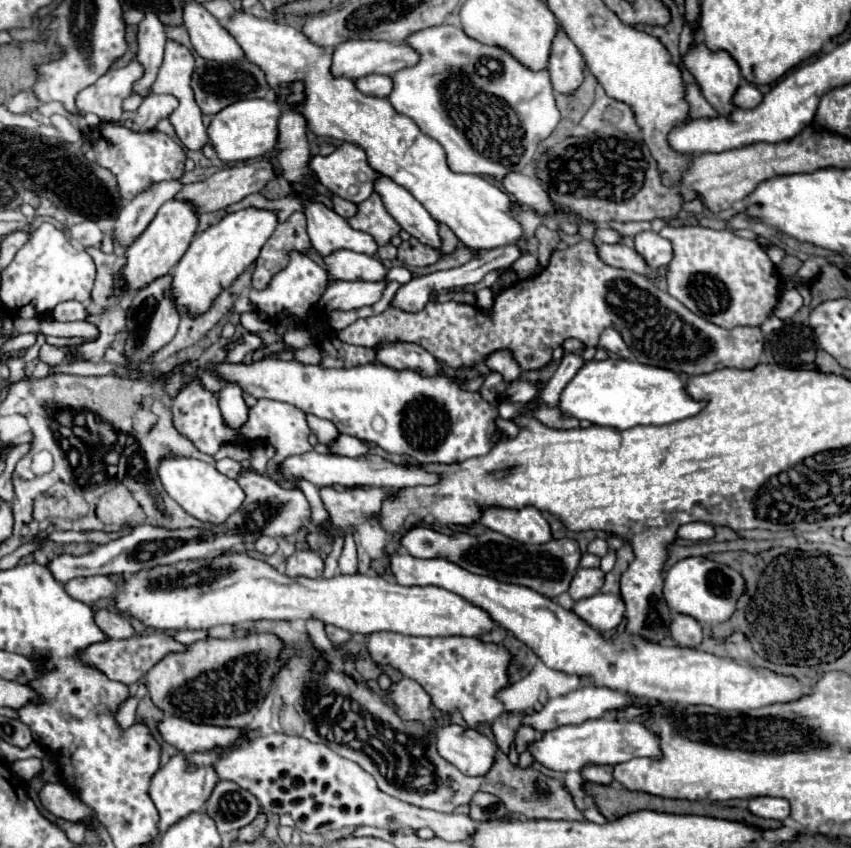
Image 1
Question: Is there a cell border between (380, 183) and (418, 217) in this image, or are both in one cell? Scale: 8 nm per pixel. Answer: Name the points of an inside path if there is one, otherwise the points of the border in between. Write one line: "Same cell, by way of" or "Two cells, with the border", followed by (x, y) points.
Same cell, by way of (418, 213)

